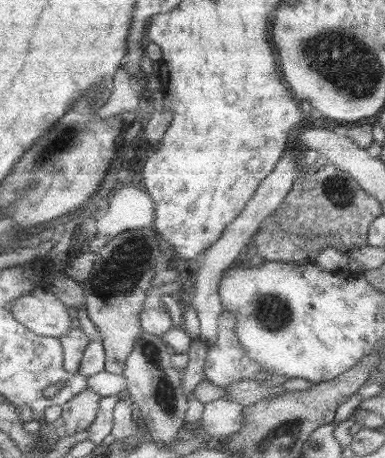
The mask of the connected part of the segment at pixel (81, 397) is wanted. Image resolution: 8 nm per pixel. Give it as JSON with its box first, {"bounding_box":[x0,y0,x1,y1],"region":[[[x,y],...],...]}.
{"bounding_box":[61,388,102,436],"region":[[[85,388],[64,403],[61,408],[61,417],[66,425],[65,435],[70,436],[87,429],[96,418],[99,401],[102,398],[99,392]]]}

